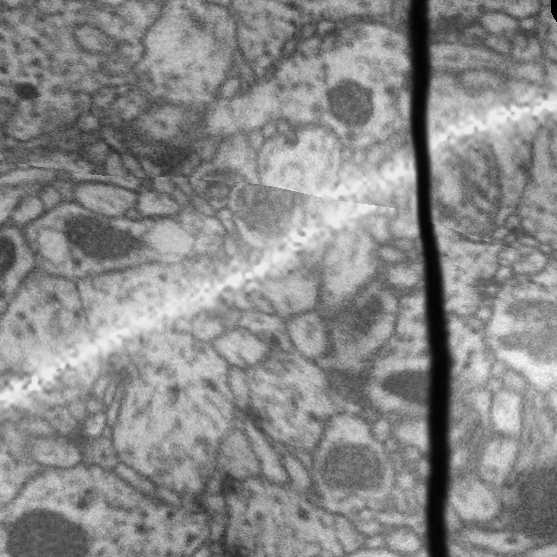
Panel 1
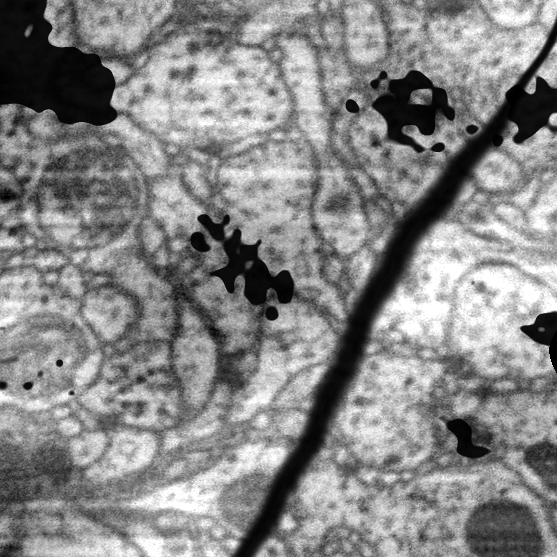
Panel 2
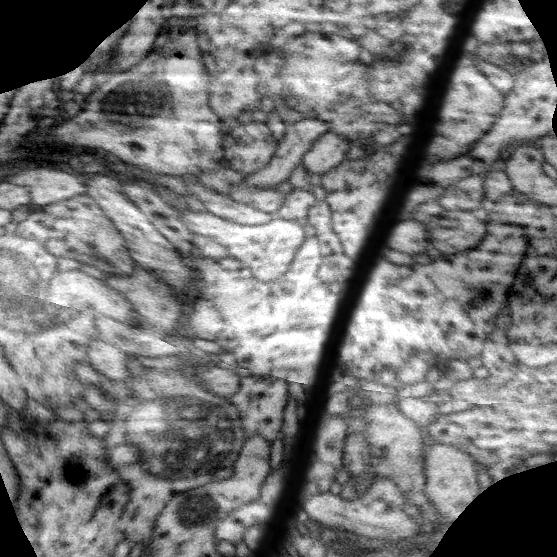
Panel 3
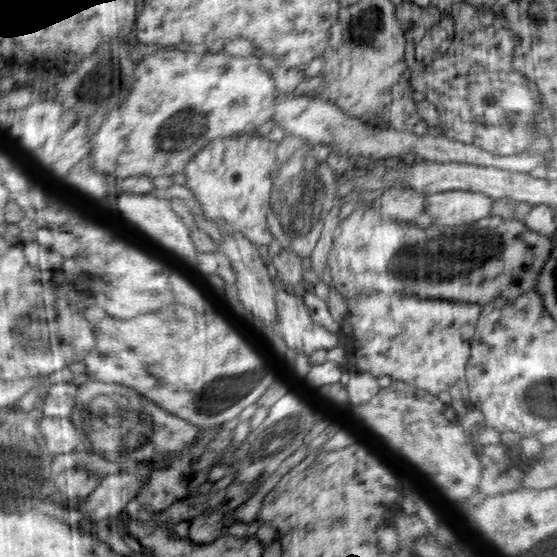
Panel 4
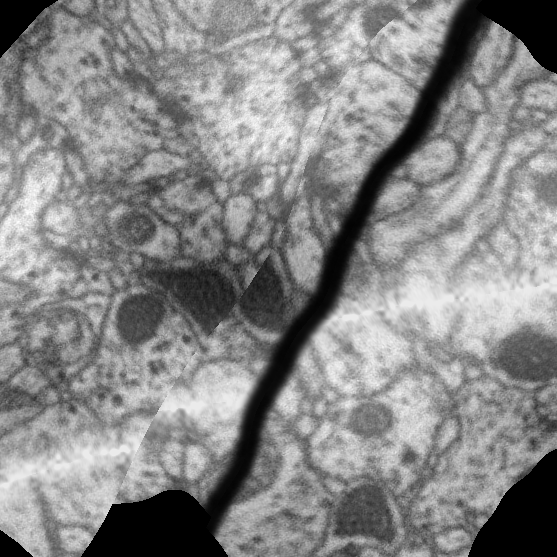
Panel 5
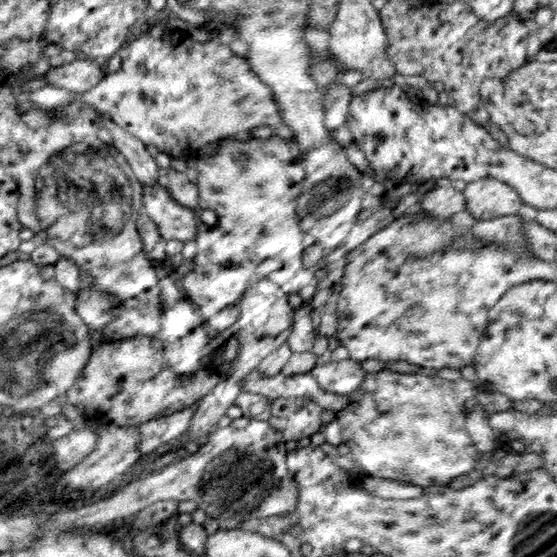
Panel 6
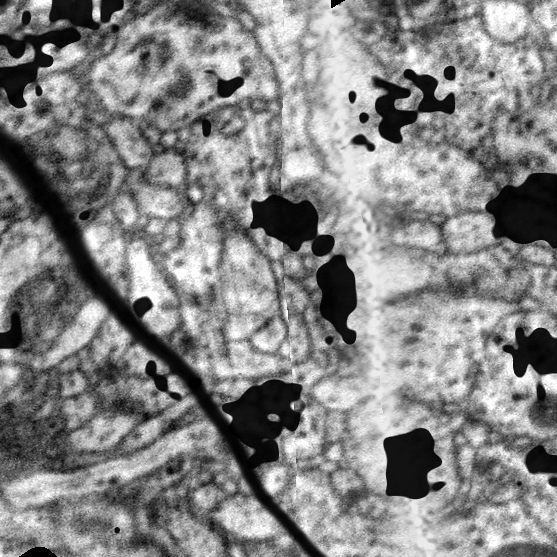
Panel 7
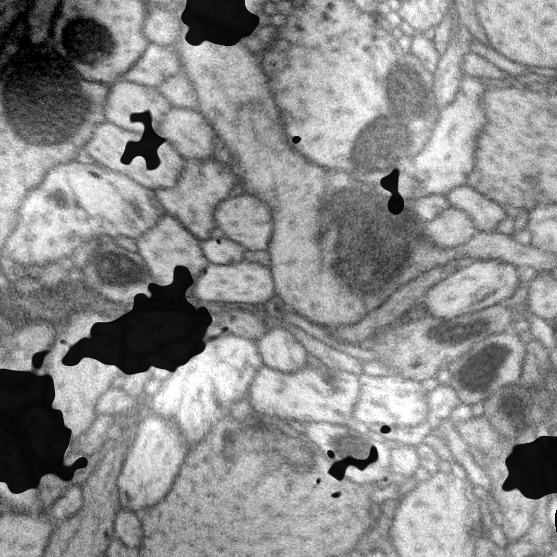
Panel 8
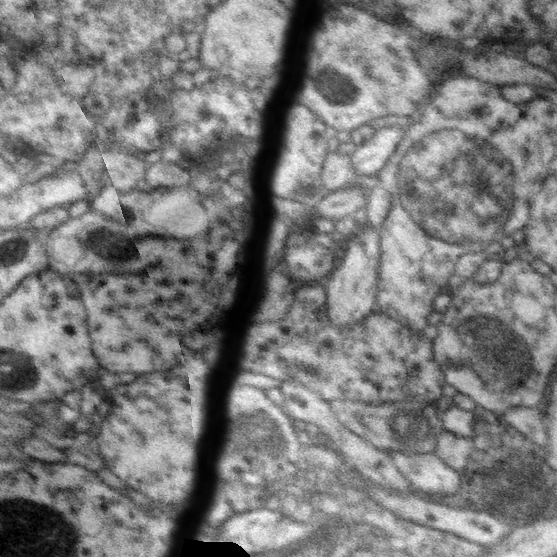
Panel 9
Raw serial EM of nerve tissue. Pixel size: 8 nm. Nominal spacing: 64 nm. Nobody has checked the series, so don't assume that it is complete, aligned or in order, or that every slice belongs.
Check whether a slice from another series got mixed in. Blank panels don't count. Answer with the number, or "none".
8

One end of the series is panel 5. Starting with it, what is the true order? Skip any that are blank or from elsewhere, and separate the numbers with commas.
5, 4, 1, 9, 7, 6, 2, 3

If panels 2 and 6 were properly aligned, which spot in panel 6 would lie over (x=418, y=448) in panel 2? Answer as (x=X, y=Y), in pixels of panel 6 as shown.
(x=447, y=464)

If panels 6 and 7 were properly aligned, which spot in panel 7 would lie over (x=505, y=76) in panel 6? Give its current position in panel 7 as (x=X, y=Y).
(x=516, y=106)

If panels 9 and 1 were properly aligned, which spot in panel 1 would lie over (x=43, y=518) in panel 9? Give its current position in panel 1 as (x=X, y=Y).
(x=64, y=528)

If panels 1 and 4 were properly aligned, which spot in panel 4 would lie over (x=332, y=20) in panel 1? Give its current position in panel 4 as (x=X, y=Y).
(x=205, y=40)

